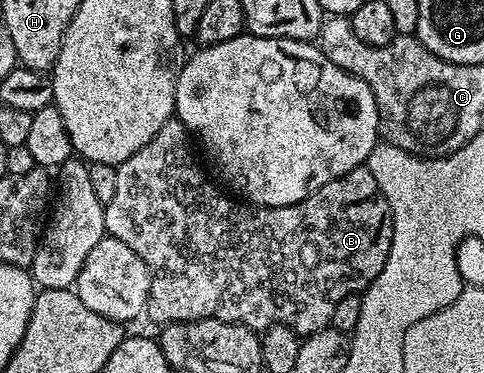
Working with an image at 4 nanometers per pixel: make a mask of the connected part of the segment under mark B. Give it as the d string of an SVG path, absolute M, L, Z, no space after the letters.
M175 116L169 118L166 124L162 124L162 128L158 128L158 132L154 136L154 140L150 140L150 144L146 144L141 150L134 152L134 156L130 156L130 160L126 160L121 166L116 167L118 184L114 187L114 196L104 207L105 231L111 237L122 240L122 244L134 248L134 252L138 252L138 256L142 256L142 260L150 272L147 317L152 317L154 321L160 322L159 324L213 318L223 322L238 322L241 326L246 326L249 330L257 332L269 330L271 326L288 326L294 333L301 336L329 329L334 316L334 307L345 296L363 295L364 291L368 289L368 285L378 276L378 272L382 272L382 268L386 264L386 256L390 252L392 209L386 196L378 188L378 180L374 180L374 172L370 172L367 165L354 168L350 172L346 172L344 178L330 180L330 184L318 188L318 192L306 196L306 200L302 200L298 204L254 206L229 196L215 181L212 183L204 175L204 170L200 167L200 162L196 159L192 146L194 147L194 142L190 137L190 131L181 124L179 118Z

